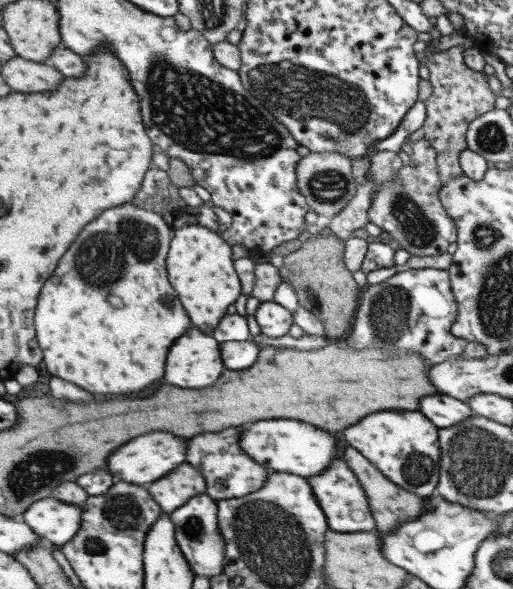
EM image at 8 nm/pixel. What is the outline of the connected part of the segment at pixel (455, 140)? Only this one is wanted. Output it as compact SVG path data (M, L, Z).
M454 46L442 52L426 55L425 66L429 72L432 92L424 100L425 119L416 132L419 144L433 148L435 167L440 179L440 188L446 182L463 174L459 167L458 155L466 148L464 139L467 124L477 116L494 107L495 94L490 90L486 76L482 72L473 71L463 61L464 49Z

